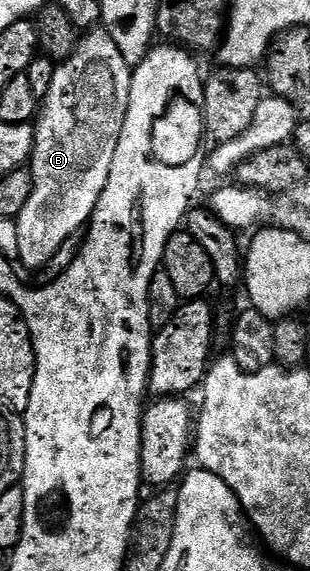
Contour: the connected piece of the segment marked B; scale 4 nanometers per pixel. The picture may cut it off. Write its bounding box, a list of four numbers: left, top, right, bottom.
[16,27,132,270]

